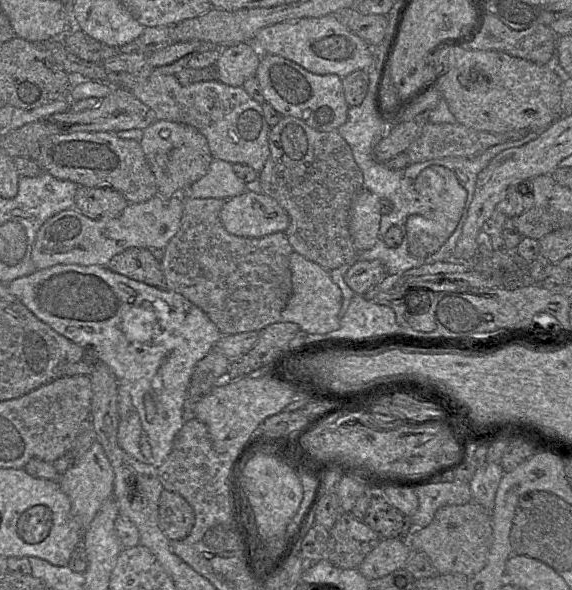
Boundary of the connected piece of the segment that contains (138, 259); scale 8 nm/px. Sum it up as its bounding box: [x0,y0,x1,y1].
[107,248,166,289]

